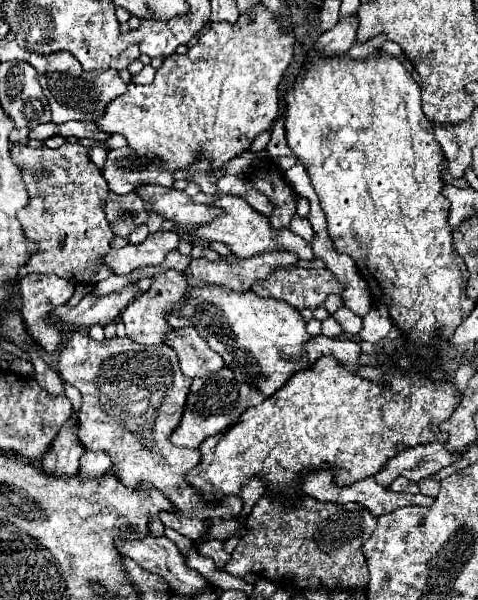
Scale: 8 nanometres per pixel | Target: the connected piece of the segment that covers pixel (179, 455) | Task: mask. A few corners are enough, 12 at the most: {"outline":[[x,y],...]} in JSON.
{"outline":[[75,333],[59,377],[83,395],[79,439],[127,487],[173,503],[189,539],[241,497],[205,505],[169,443],[191,379],[167,345]]}

